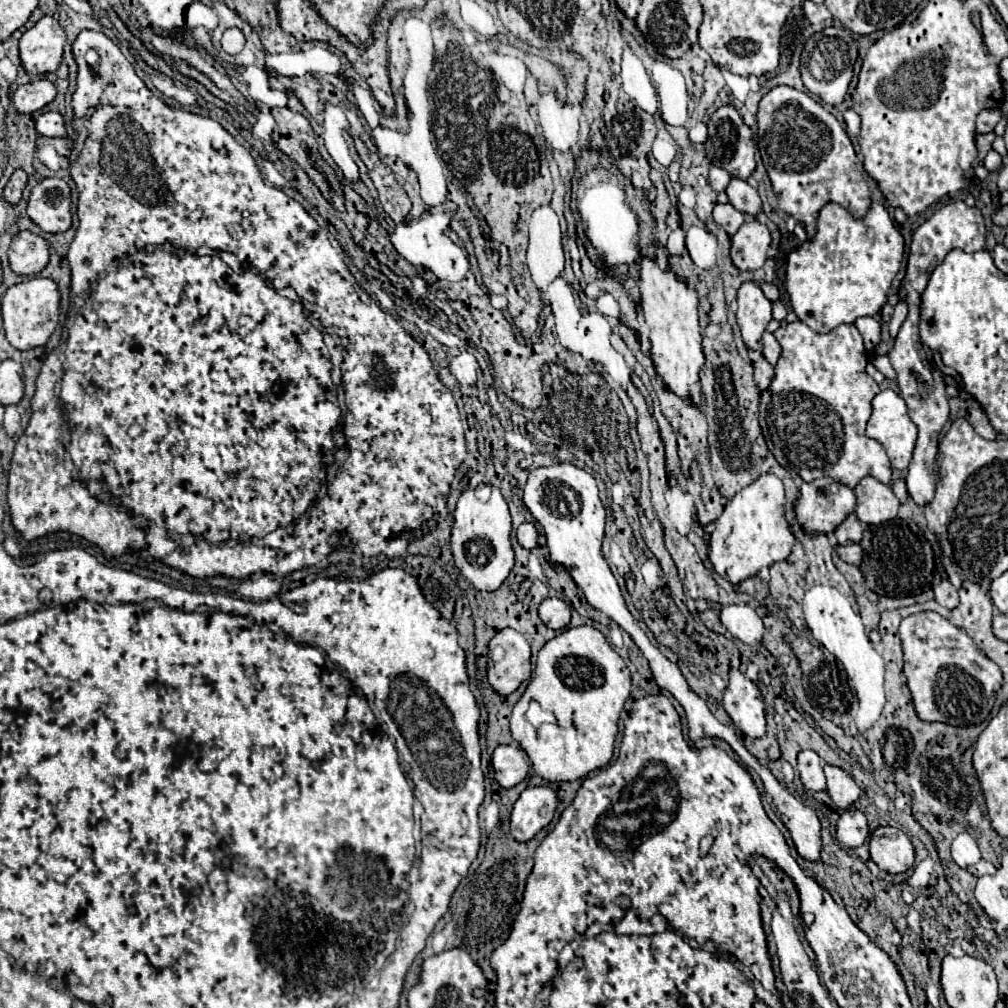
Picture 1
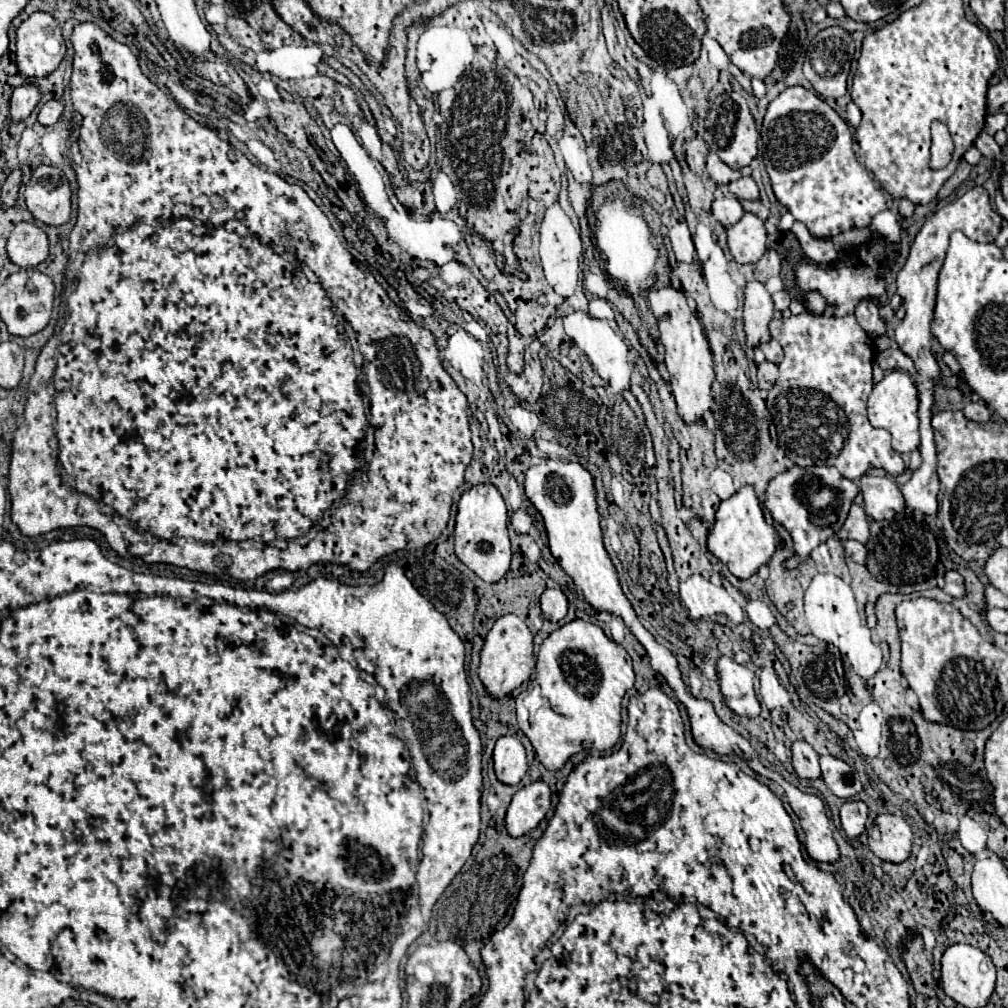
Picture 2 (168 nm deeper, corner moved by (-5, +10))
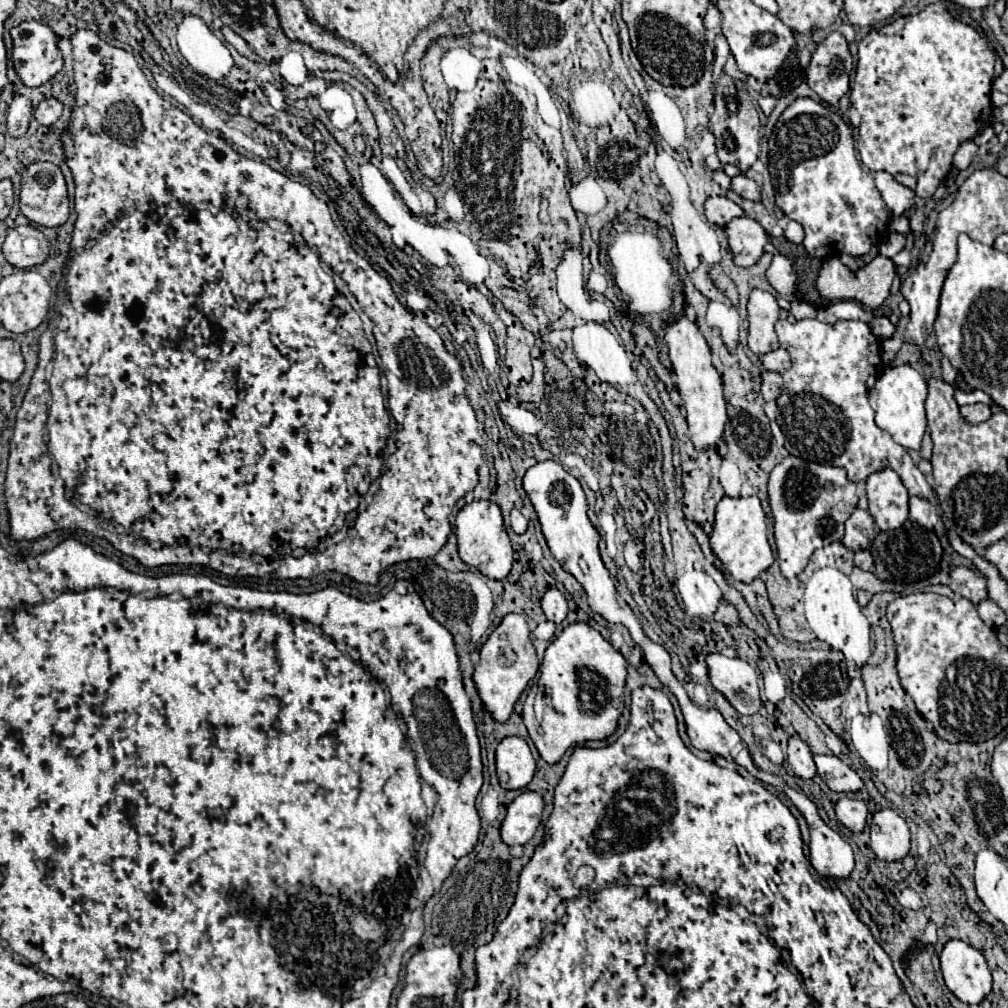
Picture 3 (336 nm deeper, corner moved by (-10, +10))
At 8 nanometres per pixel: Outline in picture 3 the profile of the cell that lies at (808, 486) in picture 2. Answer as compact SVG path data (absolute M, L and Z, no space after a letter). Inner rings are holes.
M789 455L769 475L769 503L775 521L777 561L781 573L793 579L807 567L815 549L843 539L843 525L857 507L857 493L843 467L819 465Z

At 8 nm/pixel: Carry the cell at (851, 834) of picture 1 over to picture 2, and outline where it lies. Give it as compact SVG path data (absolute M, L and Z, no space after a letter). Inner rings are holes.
M846 801L840 807L840 819L842 819L842 829L848 837L858 837L866 829L866 819L868 819L868 807L864 801Z

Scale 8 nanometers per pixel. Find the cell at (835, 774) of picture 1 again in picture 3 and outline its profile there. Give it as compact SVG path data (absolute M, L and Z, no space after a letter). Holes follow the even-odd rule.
M813 755L813 761L817 765L817 775L827 783L831 791L855 793L863 787L861 777L835 755Z

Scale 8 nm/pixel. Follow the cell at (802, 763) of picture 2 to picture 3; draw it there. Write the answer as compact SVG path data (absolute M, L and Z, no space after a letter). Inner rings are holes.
M789 737L789 745L787 745L787 761L793 769L795 775L799 775L801 779L811 779L817 775L815 763L813 763L813 753L809 751L807 743L803 743L797 737Z

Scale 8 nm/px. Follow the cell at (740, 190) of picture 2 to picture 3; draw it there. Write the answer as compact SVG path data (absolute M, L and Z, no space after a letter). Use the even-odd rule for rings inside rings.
M737 175L731 179L731 191L741 195L743 199L749 199L749 201L759 201L761 195L759 195L759 185L751 179L747 179L745 175Z

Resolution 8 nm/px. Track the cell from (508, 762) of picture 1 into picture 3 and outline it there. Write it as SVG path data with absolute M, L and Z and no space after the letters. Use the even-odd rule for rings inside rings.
M505 737L497 745L497 777L503 789L525 789L535 773L535 757L525 739Z

